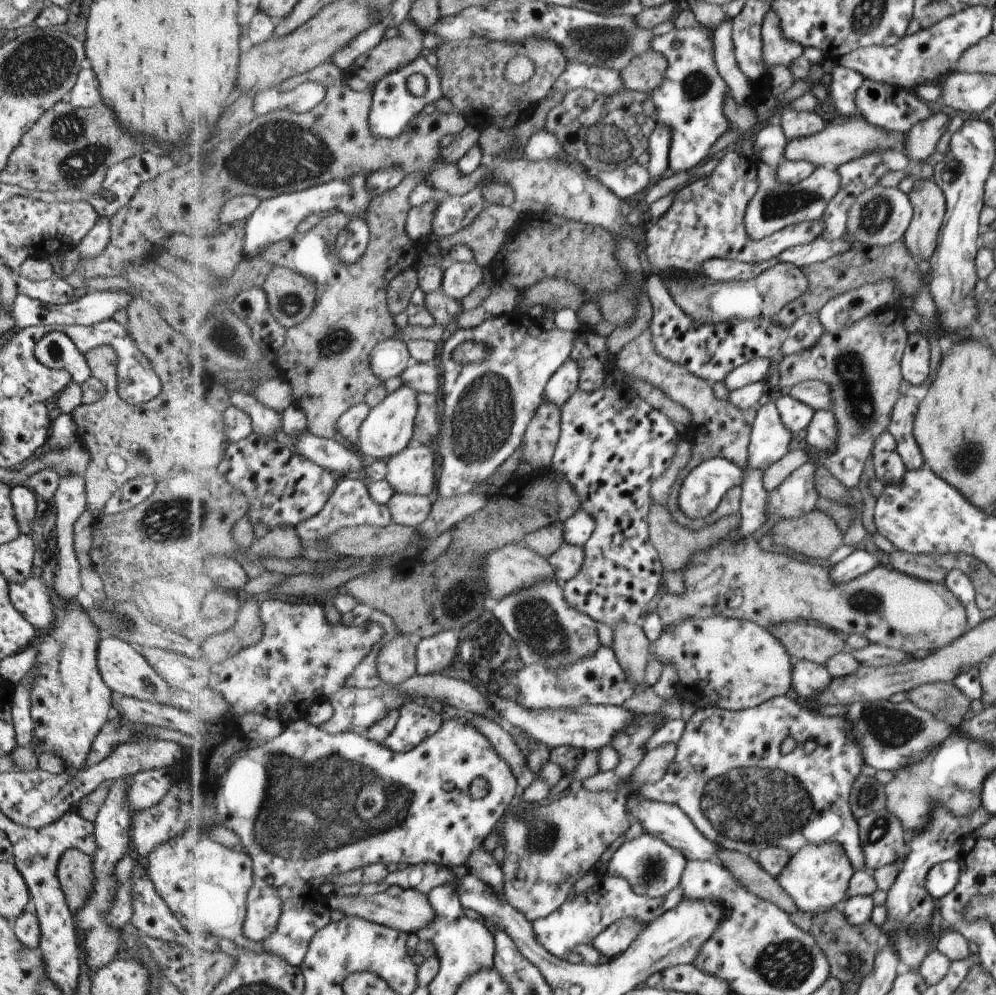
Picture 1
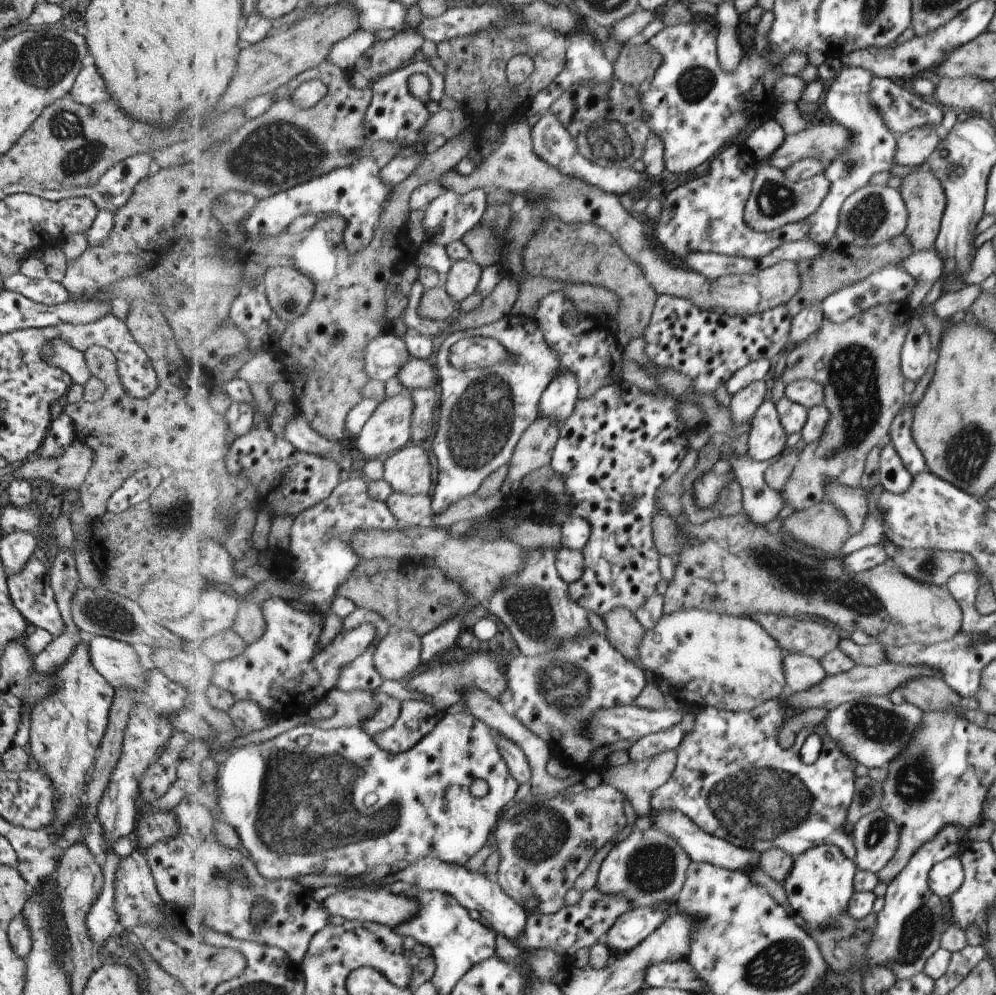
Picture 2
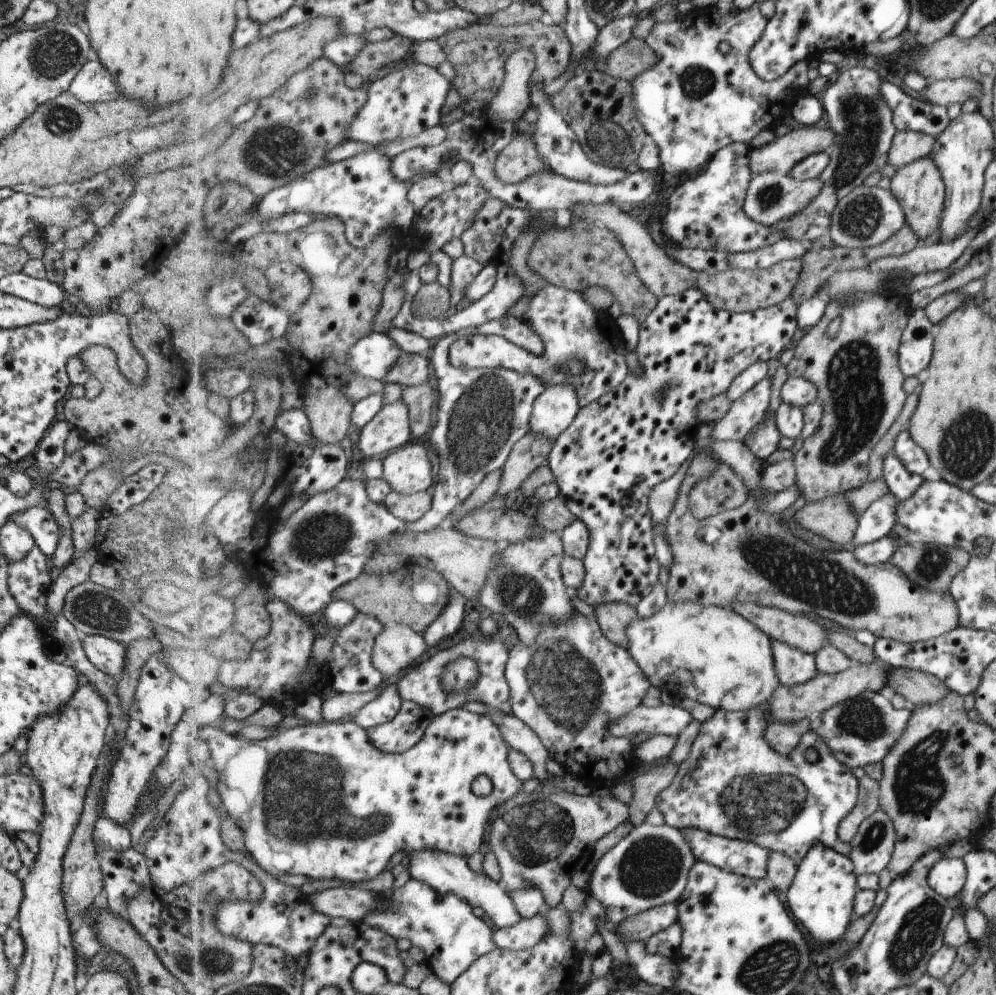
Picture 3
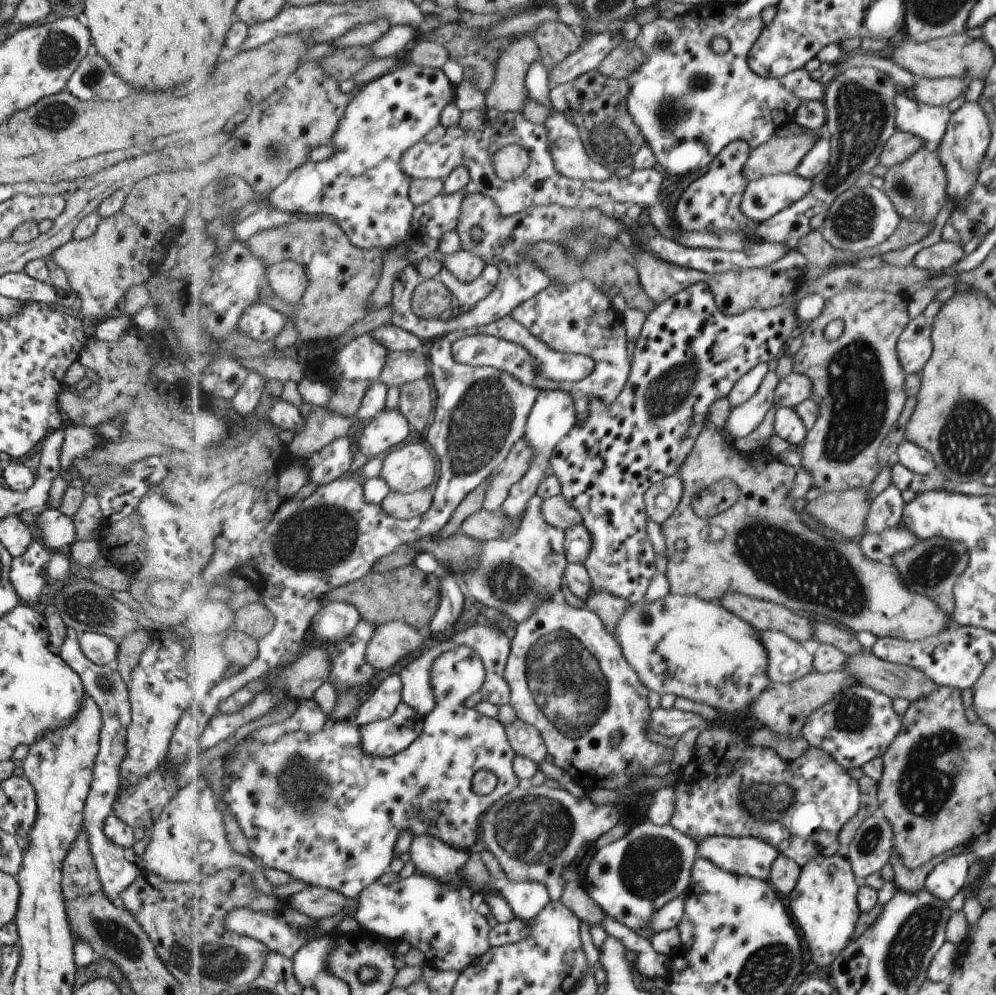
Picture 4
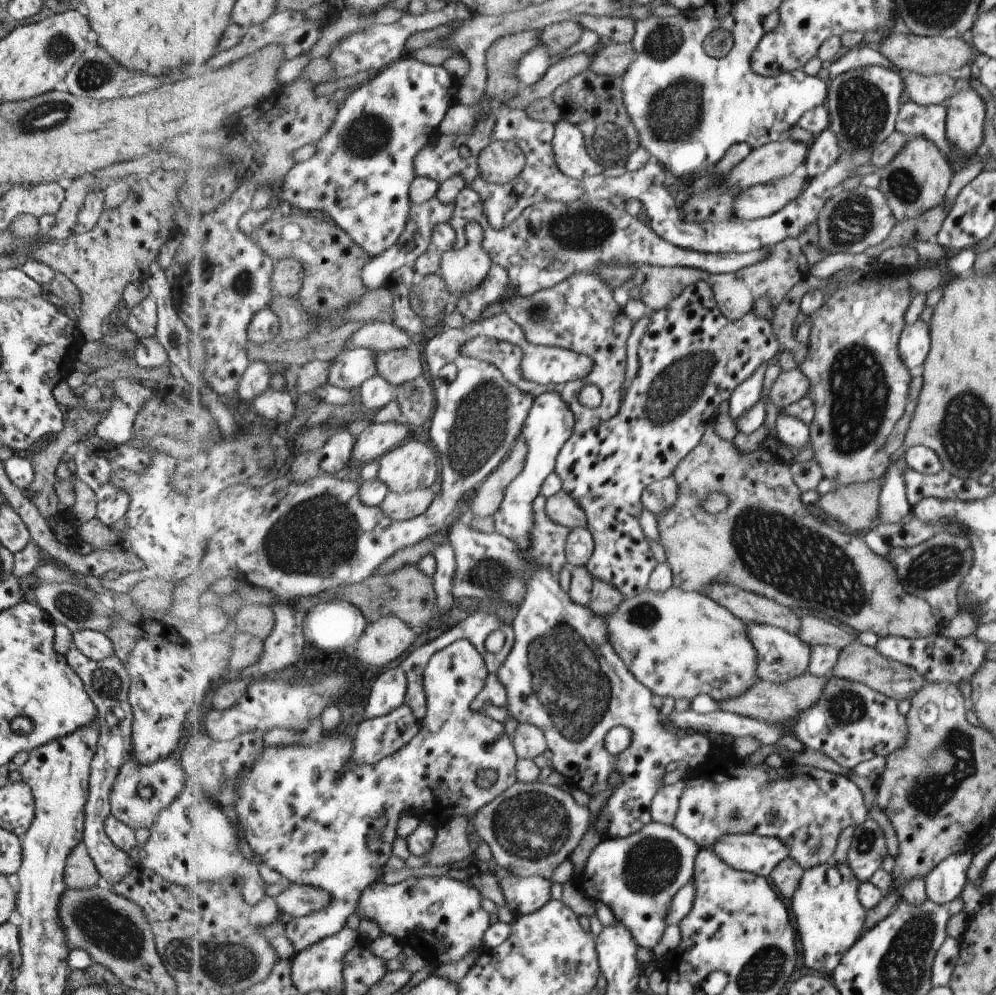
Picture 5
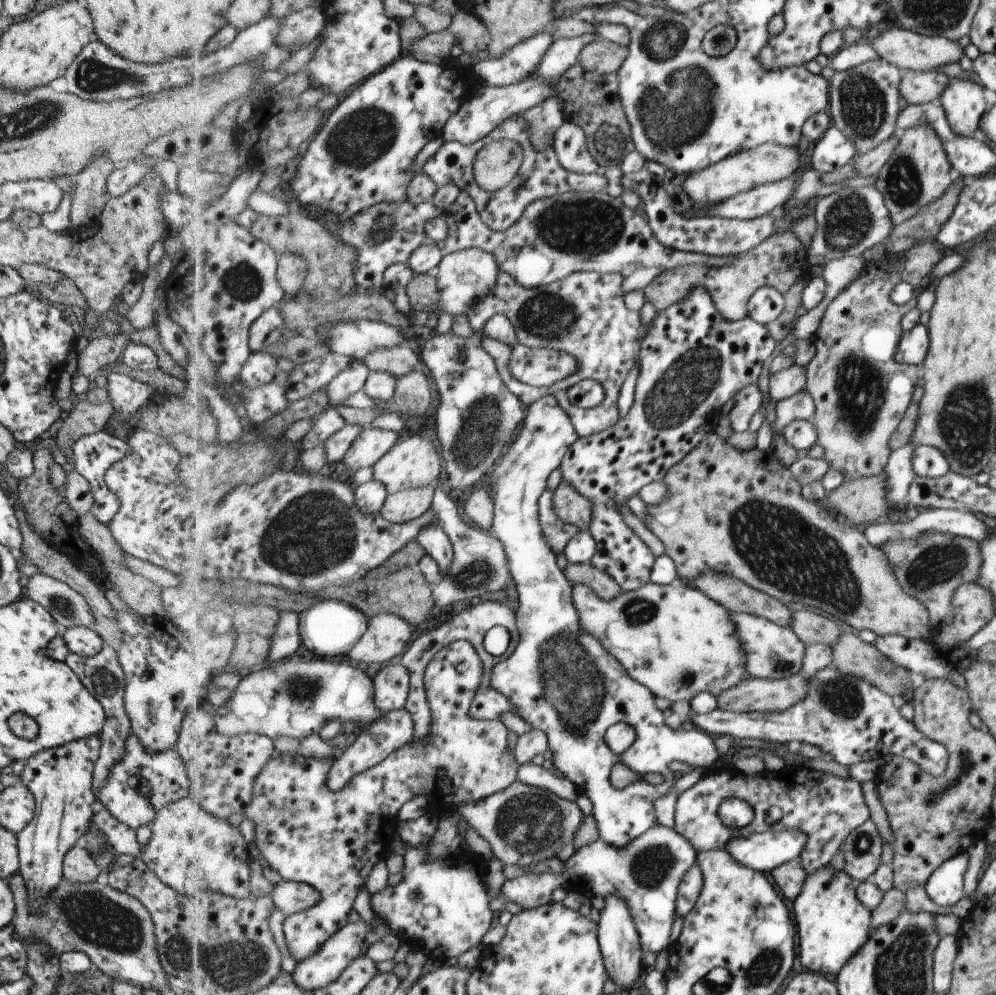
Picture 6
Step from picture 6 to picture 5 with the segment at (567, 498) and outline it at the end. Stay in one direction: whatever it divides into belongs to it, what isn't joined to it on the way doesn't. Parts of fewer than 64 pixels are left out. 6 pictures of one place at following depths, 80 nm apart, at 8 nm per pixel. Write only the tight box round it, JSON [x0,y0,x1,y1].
[546,489,587,529]

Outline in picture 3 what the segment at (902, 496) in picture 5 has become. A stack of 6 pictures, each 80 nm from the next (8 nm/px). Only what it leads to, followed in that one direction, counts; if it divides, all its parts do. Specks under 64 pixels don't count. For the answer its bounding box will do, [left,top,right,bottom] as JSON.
[851,492,898,548]

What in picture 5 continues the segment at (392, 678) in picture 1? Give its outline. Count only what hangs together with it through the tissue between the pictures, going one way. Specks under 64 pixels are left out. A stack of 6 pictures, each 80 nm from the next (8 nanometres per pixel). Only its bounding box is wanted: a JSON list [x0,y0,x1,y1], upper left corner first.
[353,615,415,666]

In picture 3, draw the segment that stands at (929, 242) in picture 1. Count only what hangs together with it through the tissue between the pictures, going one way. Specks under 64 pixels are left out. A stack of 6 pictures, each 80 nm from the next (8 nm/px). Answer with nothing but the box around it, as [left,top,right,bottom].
[889,156,945,243]

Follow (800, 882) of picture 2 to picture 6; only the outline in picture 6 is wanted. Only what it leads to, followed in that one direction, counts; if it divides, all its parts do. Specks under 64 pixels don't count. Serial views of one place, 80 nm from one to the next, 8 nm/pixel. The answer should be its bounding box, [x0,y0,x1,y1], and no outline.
[793,865,873,978]

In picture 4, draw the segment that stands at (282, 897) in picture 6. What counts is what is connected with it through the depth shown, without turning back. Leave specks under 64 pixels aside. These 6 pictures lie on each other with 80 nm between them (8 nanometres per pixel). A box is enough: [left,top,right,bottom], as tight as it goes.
[286,885,359,919]

